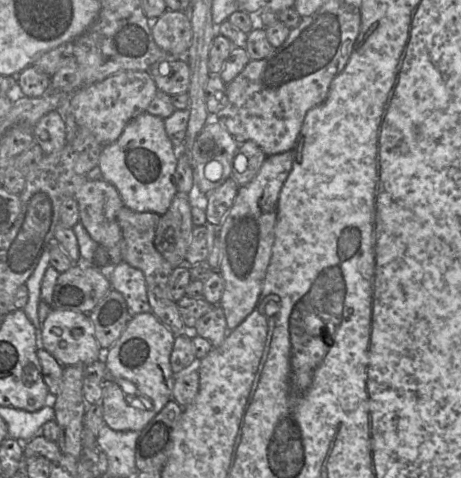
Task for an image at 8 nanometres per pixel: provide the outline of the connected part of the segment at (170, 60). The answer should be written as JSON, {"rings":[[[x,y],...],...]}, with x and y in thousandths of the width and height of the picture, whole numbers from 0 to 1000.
{"rings":[[[362,119],[321,146],[343,188],[373,201],[403,195],[412,180],[412,140],[401,119]]]}

